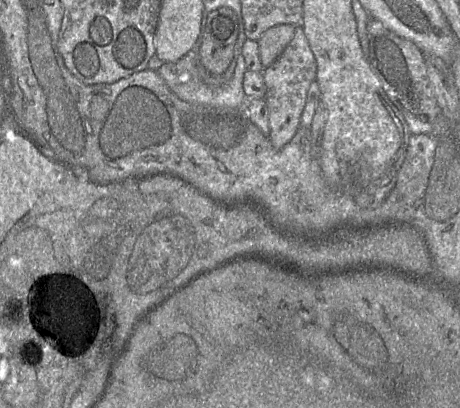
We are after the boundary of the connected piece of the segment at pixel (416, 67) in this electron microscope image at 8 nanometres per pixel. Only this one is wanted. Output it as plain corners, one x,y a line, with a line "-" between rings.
370,17
366,26
367,60
381,82
392,104
402,113
412,135
431,132
434,121
442,114
430,83
424,54
411,41
387,29
379,20

